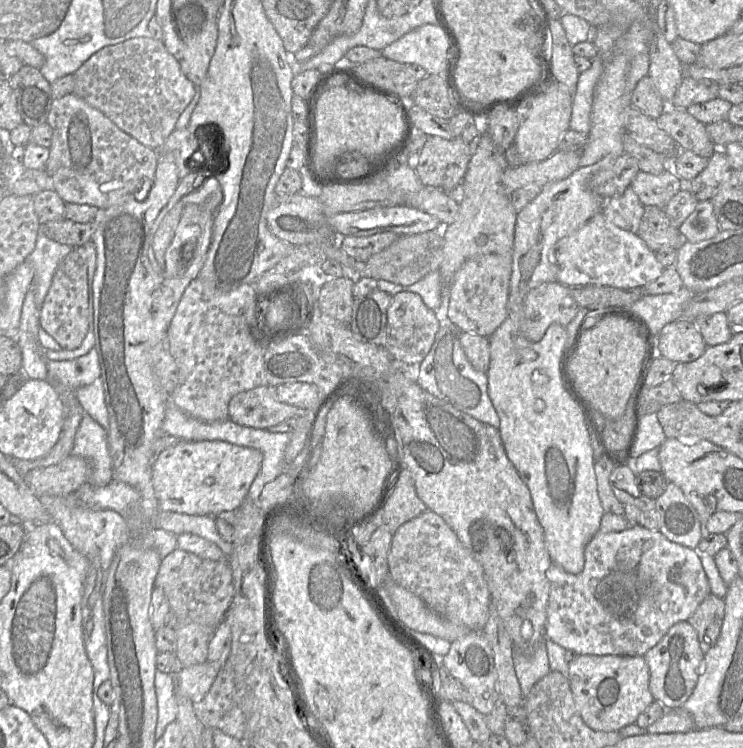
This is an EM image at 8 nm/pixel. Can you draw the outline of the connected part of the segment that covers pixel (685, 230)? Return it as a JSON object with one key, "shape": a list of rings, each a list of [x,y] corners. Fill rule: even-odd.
{"shape":[[[711,200],[699,201],[694,211],[679,227],[684,240],[690,242],[713,238],[720,230]]]}

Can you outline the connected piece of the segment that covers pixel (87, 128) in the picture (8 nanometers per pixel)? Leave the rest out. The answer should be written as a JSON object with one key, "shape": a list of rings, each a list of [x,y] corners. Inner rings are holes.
{"shape":[[[74,93],[54,99],[47,123],[52,128],[52,144],[46,171],[53,180],[53,190],[67,203],[87,204],[99,210],[136,200],[135,190],[144,180],[154,180],[158,151],[144,146],[122,131],[100,110],[90,106]]]}

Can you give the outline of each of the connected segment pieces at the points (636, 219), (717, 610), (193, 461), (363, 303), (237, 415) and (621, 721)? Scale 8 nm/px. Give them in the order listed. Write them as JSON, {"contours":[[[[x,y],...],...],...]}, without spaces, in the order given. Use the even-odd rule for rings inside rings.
{"contours":[[[[631,186],[619,196],[605,199],[602,212],[606,219],[621,229],[637,232],[645,206]]],[[[710,593],[687,620],[696,630],[700,648],[705,654],[717,642],[724,617],[724,599]]],[[[181,440],[161,452],[153,464],[152,484],[159,510],[214,518],[221,512],[235,510],[247,497],[249,488],[260,470],[262,460],[262,453],[253,448],[223,441]]],[[[379,289],[366,296],[354,298],[350,328],[356,338],[384,346],[387,310],[392,298],[391,294]]],[[[259,386],[232,397],[228,415],[238,425],[268,429],[293,416],[301,417],[304,410],[279,401],[274,388]]],[[[576,655],[568,665],[568,680],[578,712],[594,730],[619,731],[635,723],[638,716],[654,701],[649,688],[649,667],[644,656]]]]}

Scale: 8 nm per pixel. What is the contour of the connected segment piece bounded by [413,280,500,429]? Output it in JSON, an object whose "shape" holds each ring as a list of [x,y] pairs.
{"shape":[[[442,280],[442,303],[439,308],[433,310],[440,328],[428,355],[419,366],[413,367],[415,379],[424,390],[433,396],[451,404],[476,420],[499,429],[500,418],[488,395],[487,374],[476,370],[469,362],[460,343],[462,331],[448,317],[449,302],[450,296],[447,289],[443,287]]]}

